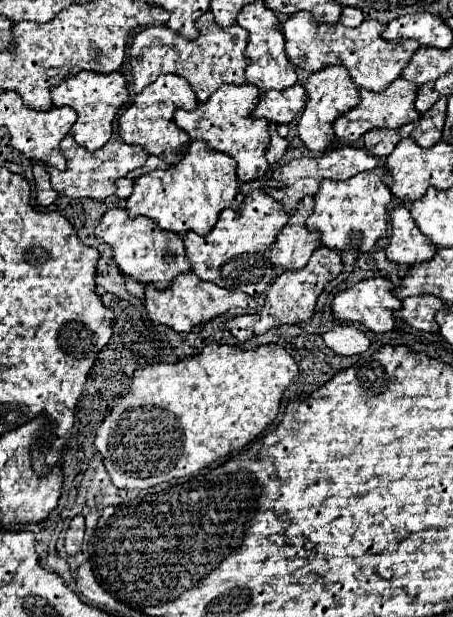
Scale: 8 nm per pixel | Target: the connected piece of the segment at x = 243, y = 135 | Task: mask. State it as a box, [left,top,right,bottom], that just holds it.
[175,84,269,182]

